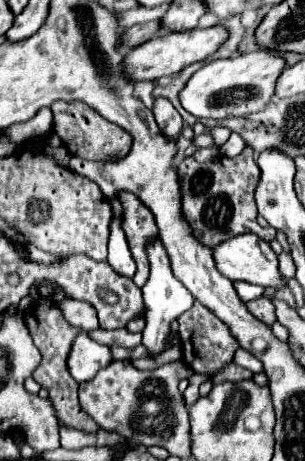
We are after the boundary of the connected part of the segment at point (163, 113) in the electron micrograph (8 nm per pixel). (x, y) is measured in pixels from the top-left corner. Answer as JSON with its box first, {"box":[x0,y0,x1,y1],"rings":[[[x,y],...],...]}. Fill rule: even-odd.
{"box":[153,98,183,140],"rings":[[[157,98],[153,102],[153,112],[155,112],[155,120],[157,120],[161,132],[173,140],[179,140],[181,130],[183,130],[183,118],[173,108],[173,104],[165,98]]]}

